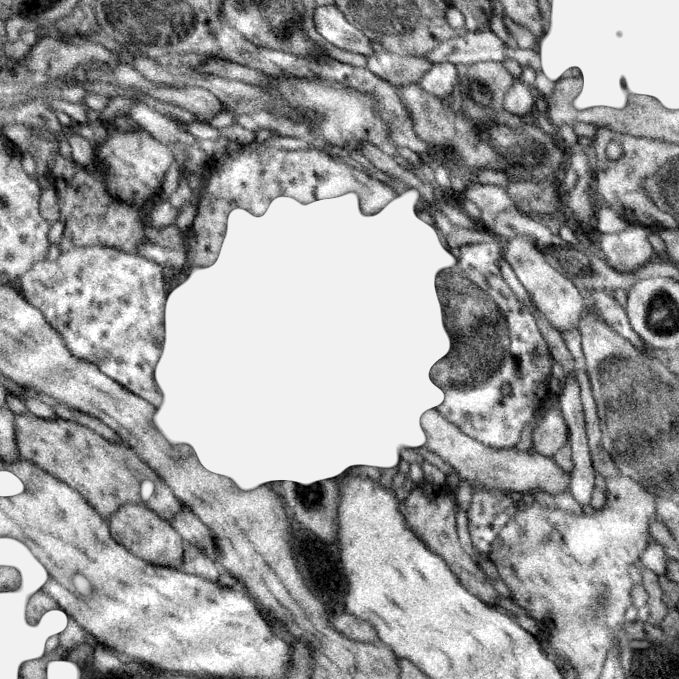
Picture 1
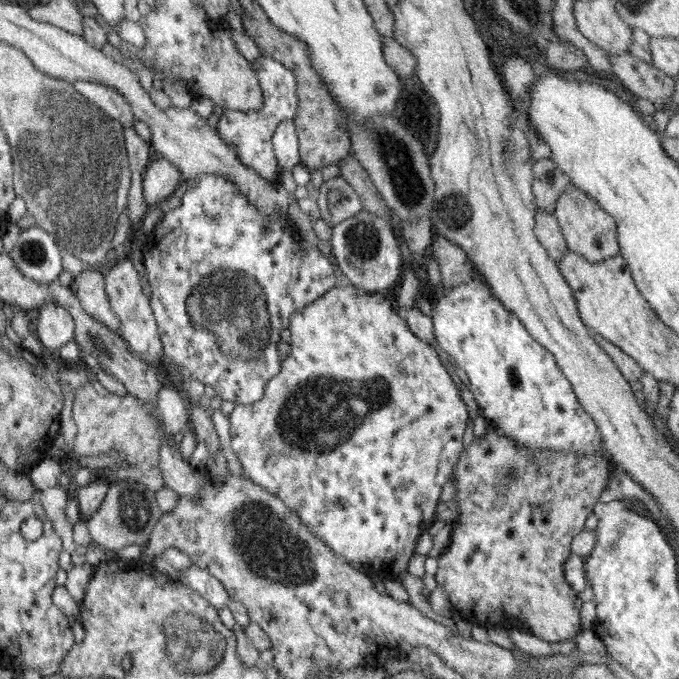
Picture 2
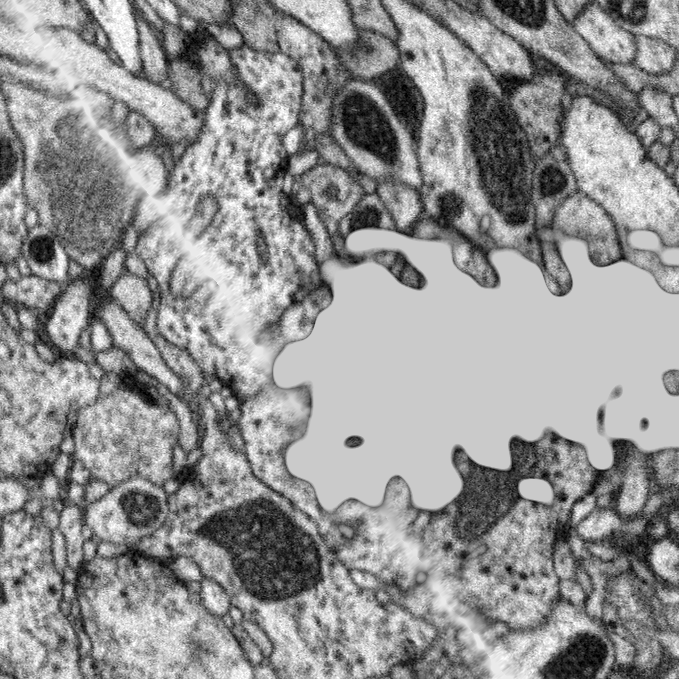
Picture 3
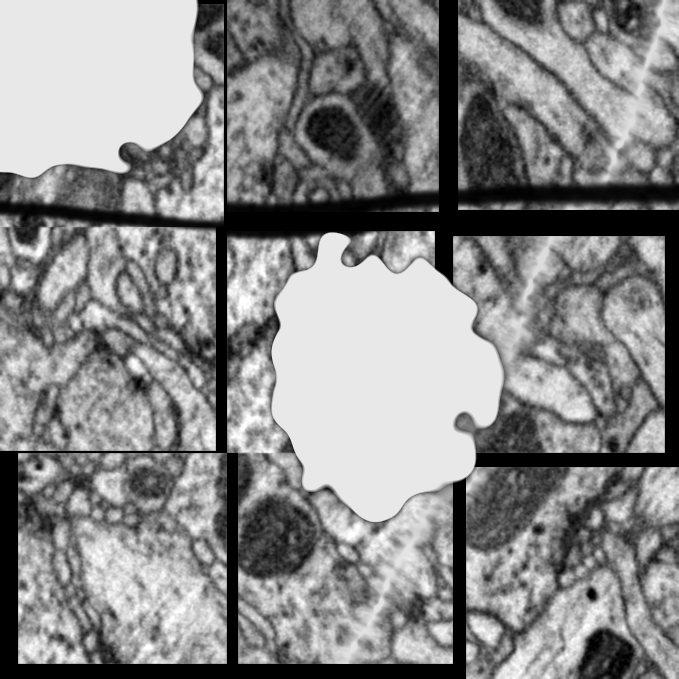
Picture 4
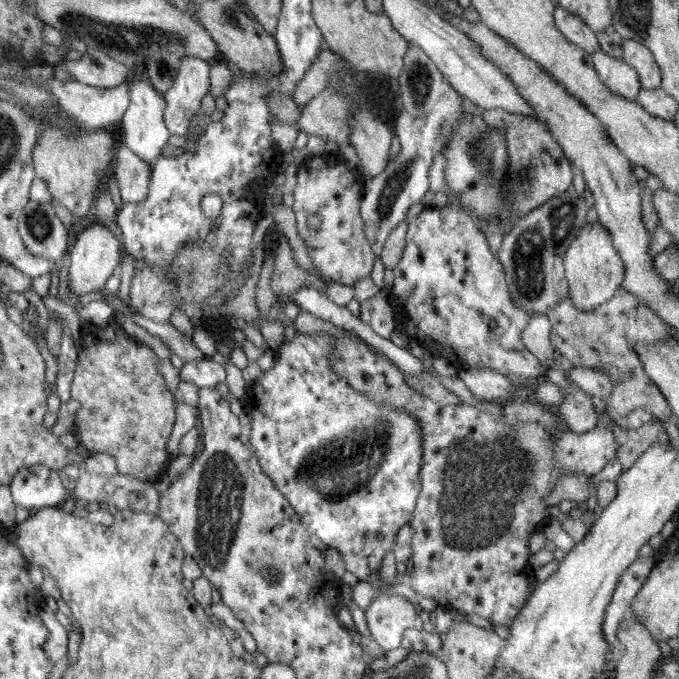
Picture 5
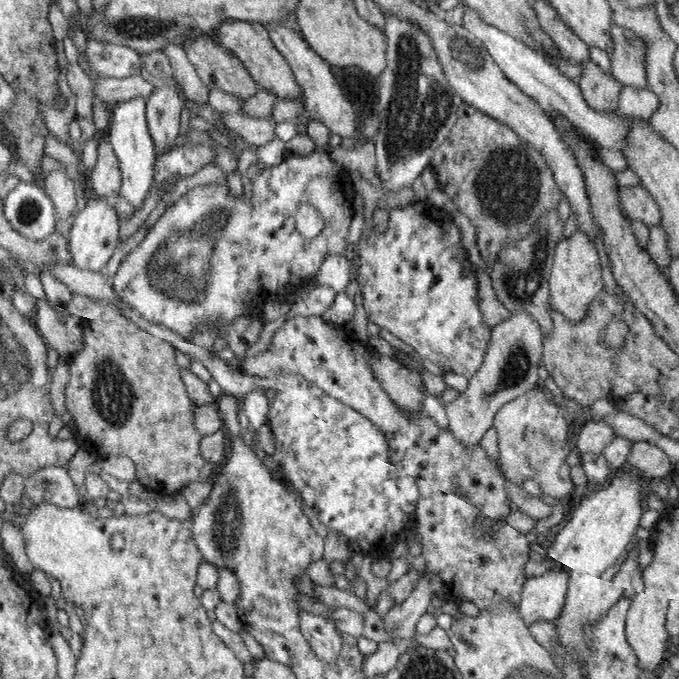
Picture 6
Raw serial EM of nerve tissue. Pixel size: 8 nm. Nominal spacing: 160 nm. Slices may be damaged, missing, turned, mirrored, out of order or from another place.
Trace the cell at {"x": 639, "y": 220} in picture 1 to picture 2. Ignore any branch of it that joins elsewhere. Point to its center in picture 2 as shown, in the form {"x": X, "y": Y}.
{"x": 17, "y": 410}

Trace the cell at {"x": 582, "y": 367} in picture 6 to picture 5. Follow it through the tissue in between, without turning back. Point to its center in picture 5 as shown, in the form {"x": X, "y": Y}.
{"x": 602, "y": 338}

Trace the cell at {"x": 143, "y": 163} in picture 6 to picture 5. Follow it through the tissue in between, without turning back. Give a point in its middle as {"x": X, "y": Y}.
{"x": 144, "y": 130}

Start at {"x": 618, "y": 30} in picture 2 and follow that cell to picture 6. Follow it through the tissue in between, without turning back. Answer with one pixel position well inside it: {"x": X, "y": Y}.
{"x": 602, "y": 90}

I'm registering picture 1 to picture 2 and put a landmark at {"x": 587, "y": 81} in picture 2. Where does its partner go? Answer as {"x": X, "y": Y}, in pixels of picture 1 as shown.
{"x": 185, "y": 662}

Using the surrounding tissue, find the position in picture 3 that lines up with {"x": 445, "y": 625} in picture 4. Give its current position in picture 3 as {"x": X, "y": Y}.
{"x": 434, "y": 660}

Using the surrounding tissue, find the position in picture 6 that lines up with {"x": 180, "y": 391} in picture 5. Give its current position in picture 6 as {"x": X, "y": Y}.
{"x": 192, "y": 397}

